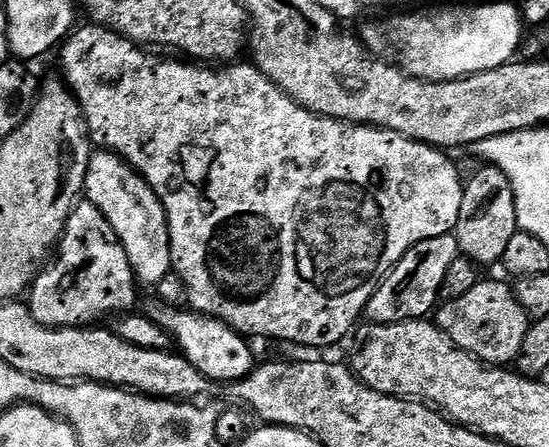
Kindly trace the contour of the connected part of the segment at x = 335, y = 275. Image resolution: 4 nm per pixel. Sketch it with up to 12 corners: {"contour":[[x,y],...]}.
{"contour":[[60,45],[188,307],[337,344],[459,222],[432,144],[252,63]]}

